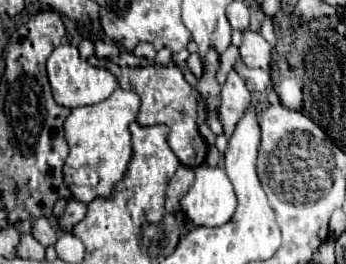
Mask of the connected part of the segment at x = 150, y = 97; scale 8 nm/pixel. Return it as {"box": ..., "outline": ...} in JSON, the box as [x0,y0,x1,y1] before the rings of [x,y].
{"box":[108,59,207,168],"outline":[[[108,59],[108,70],[117,77],[119,86],[125,90],[133,90],[141,96],[141,110],[137,122],[141,126],[155,126],[165,124],[173,132],[169,134],[169,146],[181,164],[195,168],[201,166],[207,158],[207,144],[199,132],[197,124],[197,96],[195,88],[187,84],[183,72],[175,66],[145,66],[145,68],[120,67]]]}

